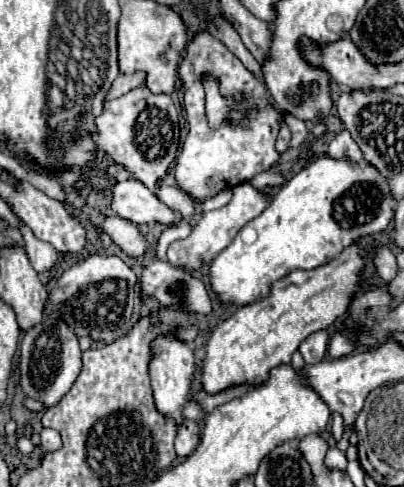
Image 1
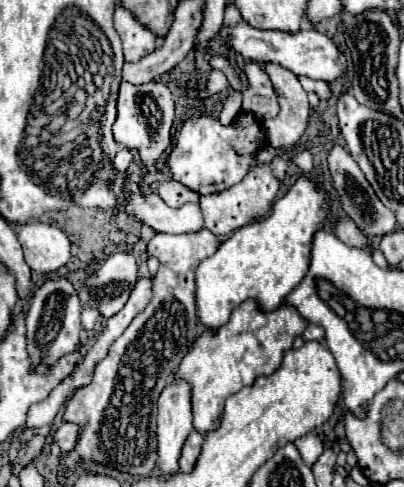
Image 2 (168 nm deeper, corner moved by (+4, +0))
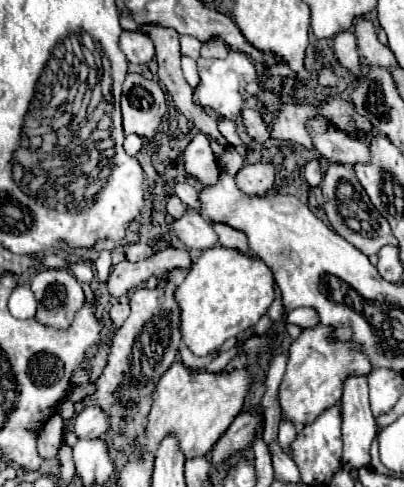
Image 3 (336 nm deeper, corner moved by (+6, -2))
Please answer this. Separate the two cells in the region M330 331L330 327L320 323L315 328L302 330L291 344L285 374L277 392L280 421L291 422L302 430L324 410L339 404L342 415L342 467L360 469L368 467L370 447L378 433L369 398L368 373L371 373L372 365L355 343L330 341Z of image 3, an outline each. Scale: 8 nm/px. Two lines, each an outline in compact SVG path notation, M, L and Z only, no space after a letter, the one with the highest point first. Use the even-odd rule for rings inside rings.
M321 323L315 328L302 330L289 348L285 374L277 392L280 421L291 422L299 430L304 429L305 425L312 424L324 410L340 403L343 380L347 376L368 374L372 371L368 357L358 345L330 341L330 331L330 327Z
M353 374L343 380L342 398L339 403L342 415L342 467L368 467L370 447L377 437L375 418L370 406L368 374Z

